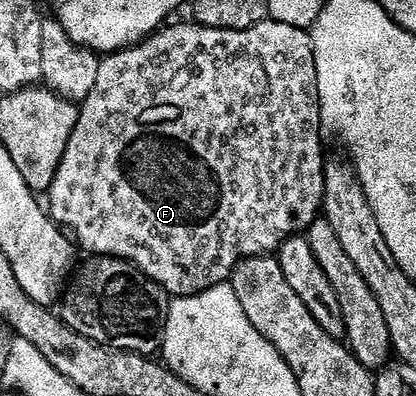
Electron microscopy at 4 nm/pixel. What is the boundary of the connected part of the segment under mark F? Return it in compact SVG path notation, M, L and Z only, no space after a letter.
M266 19L249 29L212 29L206 25L188 24L162 27L138 45L101 57L95 91L80 102L81 114L75 123L75 131L47 194L49 216L72 234L76 244L82 250L86 249L86 254L130 261L173 297L190 297L226 284L244 258L276 254L286 239L304 234L318 220L325 200L327 154L321 150L323 130L313 54L314 38L308 37L305 29L288 25L284 20Z

